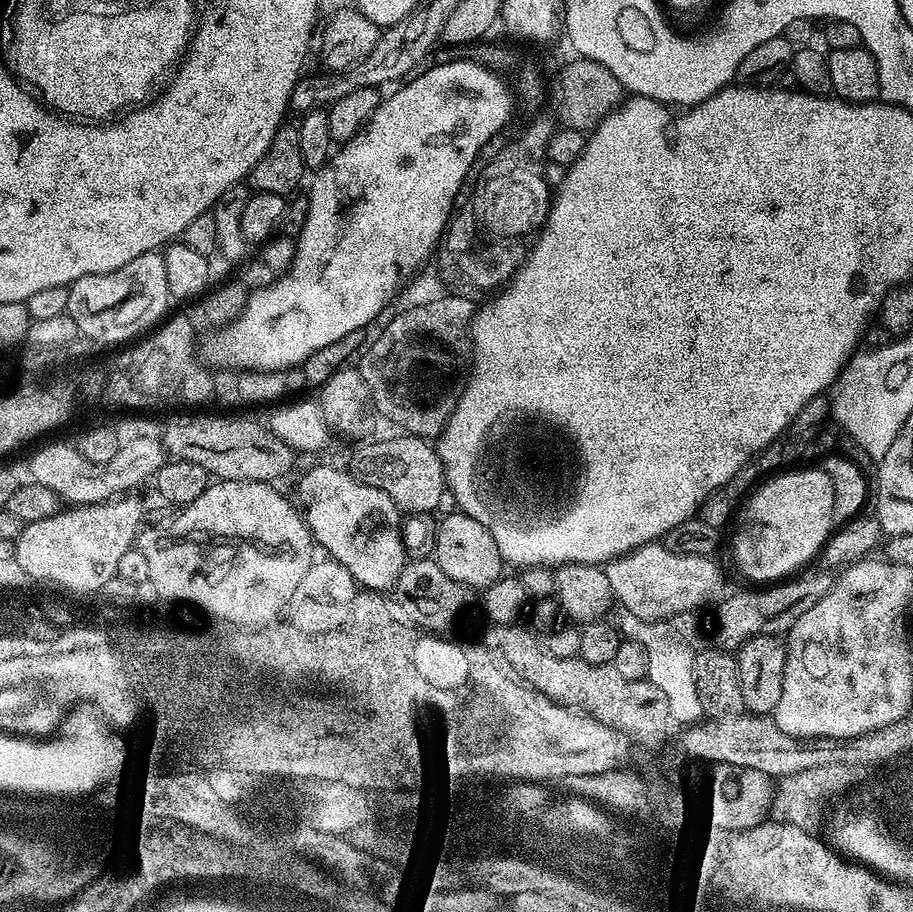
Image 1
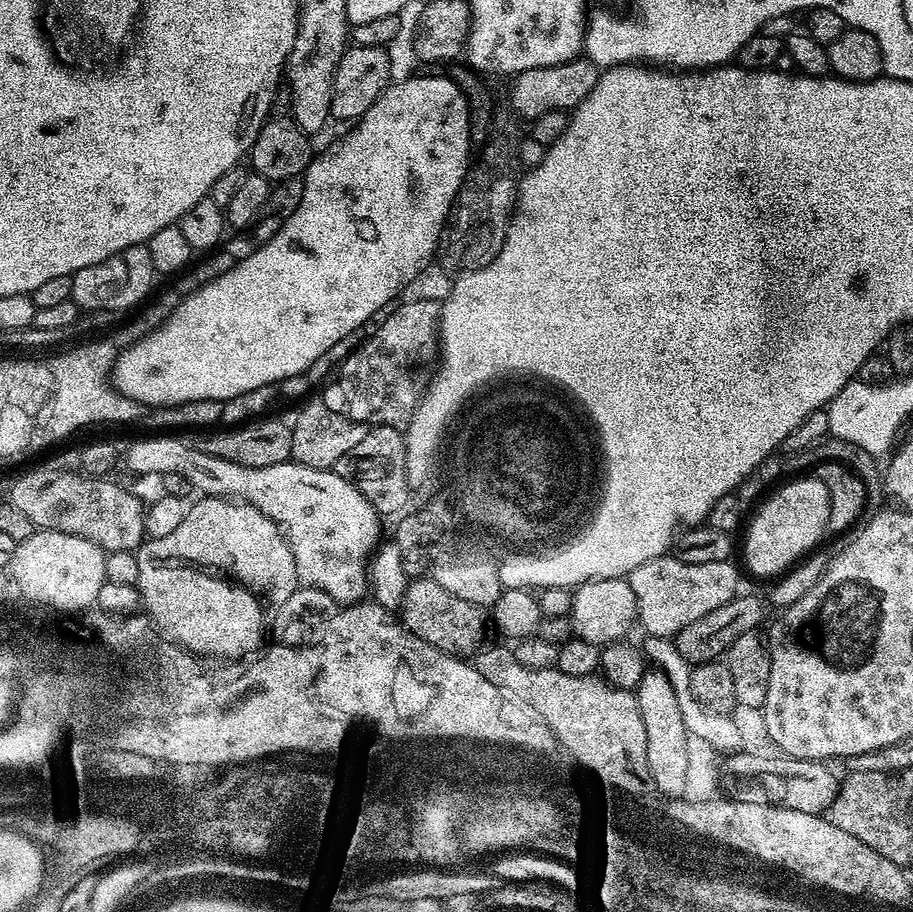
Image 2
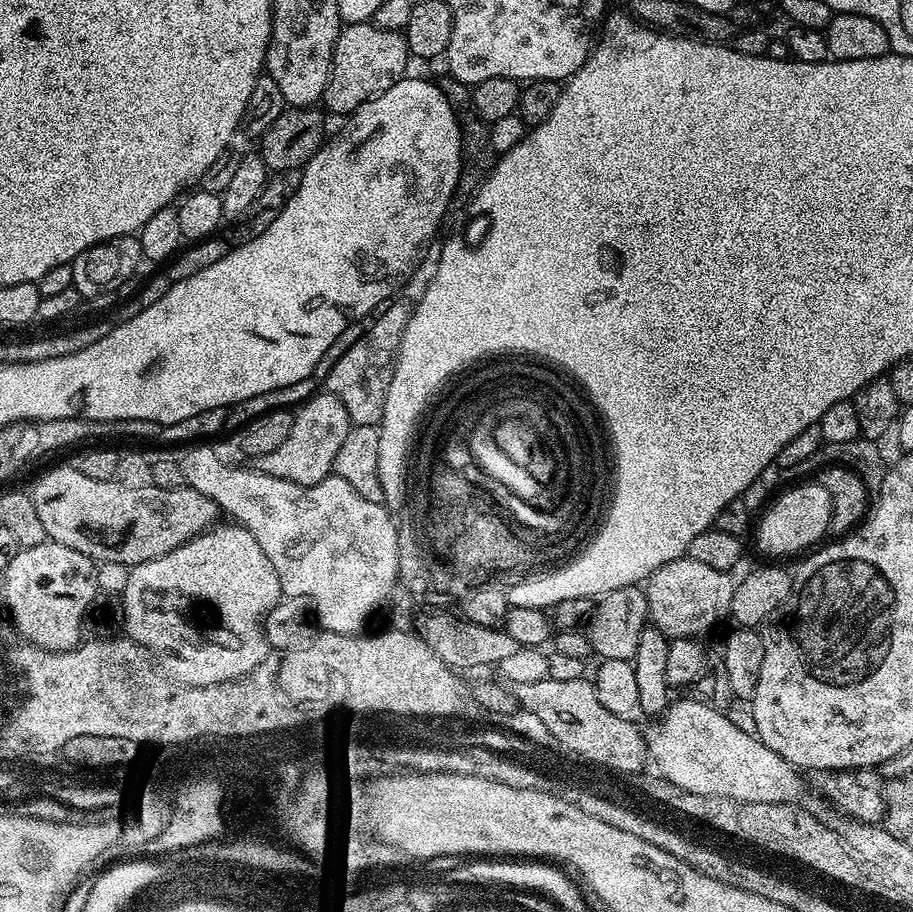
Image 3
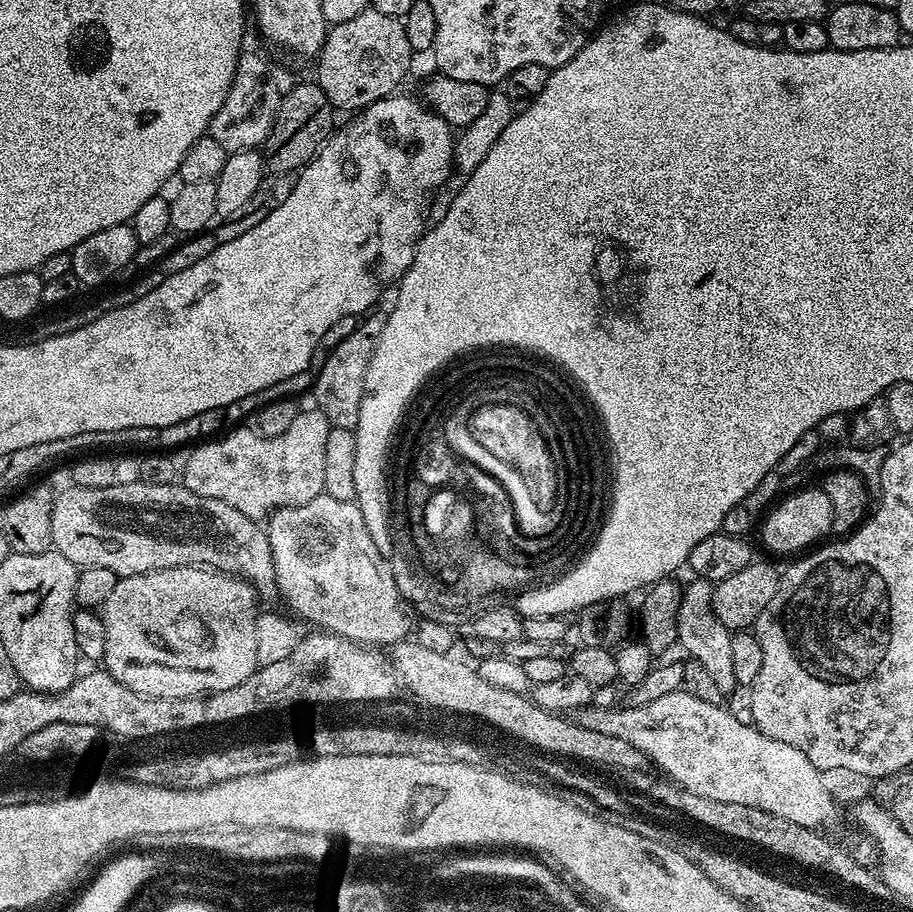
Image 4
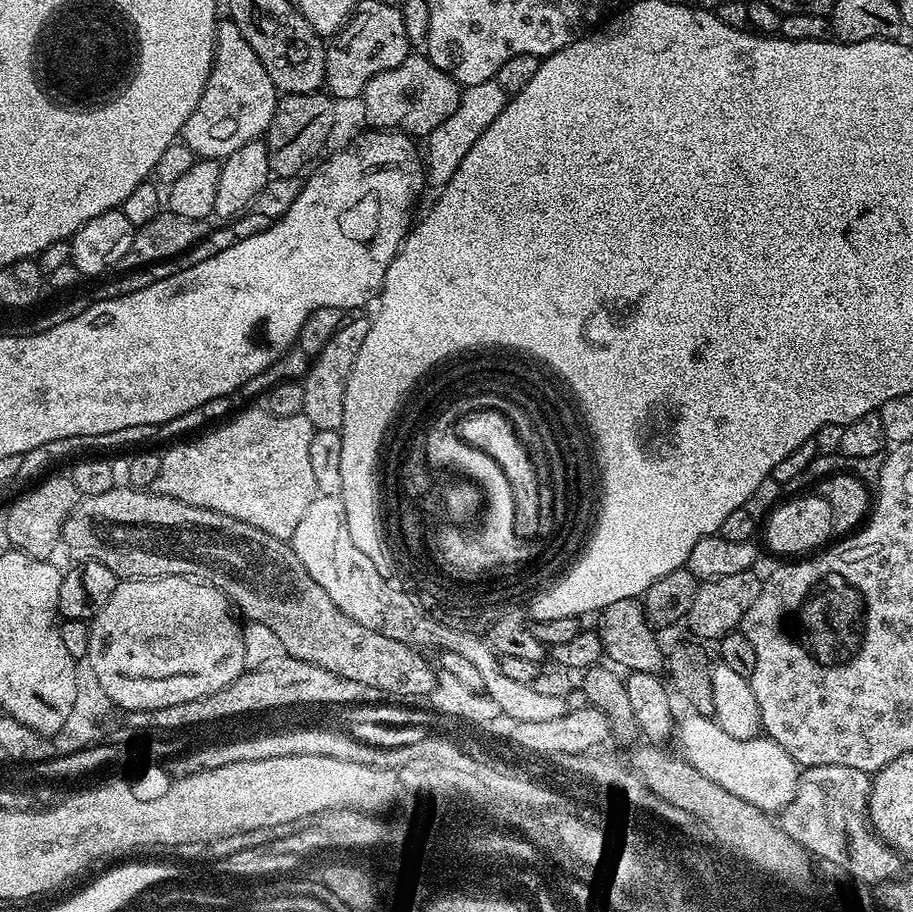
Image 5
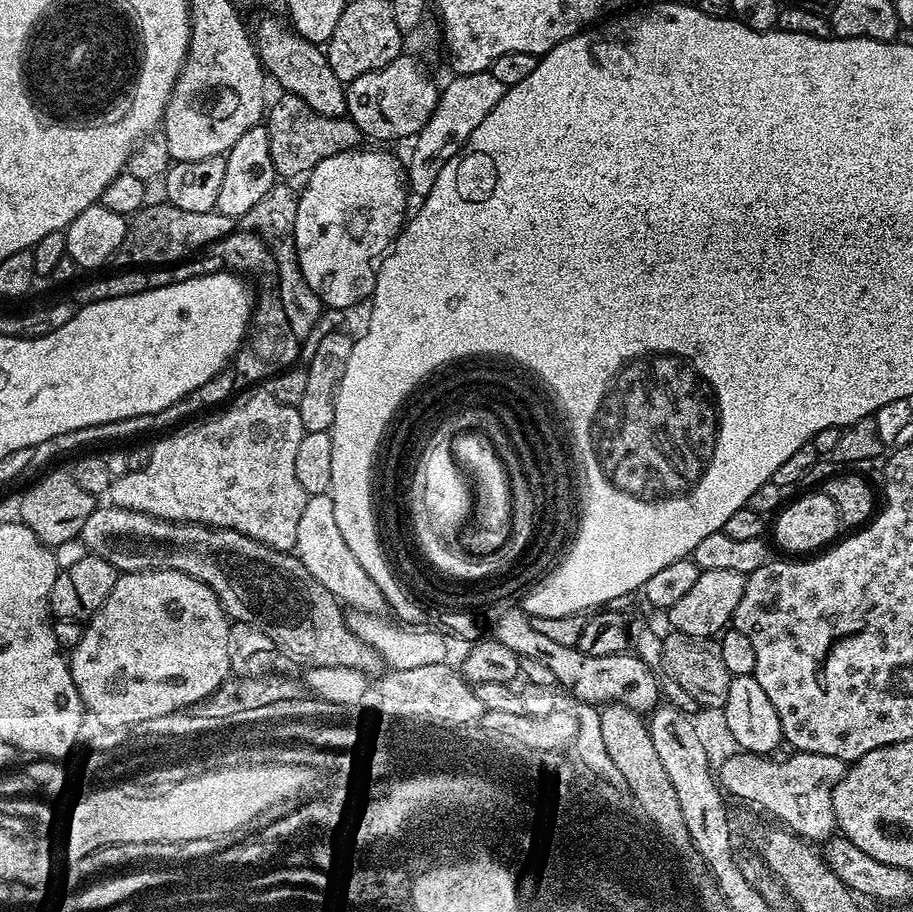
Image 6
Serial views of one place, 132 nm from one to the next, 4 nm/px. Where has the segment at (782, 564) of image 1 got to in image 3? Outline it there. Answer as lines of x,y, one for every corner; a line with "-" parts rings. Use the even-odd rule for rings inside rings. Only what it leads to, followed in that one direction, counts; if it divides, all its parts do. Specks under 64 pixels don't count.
801,482
781,491
763,509
762,515
764,517
761,520
759,517
754,528
754,536
756,532
756,540
760,543
762,551
769,552
772,556
792,556
800,551
803,553
819,545
825,539
824,532
829,531
828,523
832,517
830,494
826,494
826,490
819,482

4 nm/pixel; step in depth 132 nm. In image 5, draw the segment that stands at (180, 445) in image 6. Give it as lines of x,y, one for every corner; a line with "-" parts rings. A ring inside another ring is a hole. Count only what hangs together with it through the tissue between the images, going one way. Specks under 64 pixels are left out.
260,406
238,412
219,426
200,434
205,436
197,435
195,438
173,443
176,445
162,455
162,470
158,470
155,491
162,496
186,502
191,508
230,514
230,518
238,518
238,522
258,526
258,530
274,538
291,541
294,530
298,530
298,522
302,522
302,514
310,510
318,495
314,473
310,467
310,438
314,431
310,418
303,414
278,418

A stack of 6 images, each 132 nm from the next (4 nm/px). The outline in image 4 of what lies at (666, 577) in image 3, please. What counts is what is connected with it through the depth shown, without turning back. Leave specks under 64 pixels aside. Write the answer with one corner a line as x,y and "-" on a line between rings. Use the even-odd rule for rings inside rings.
699,578
689,579
689,584
683,585
680,594
680,605
678,606
678,618
676,619
676,639
679,647
684,647
689,652
691,659
714,678
714,686
722,694
737,691
738,685
734,678
734,665
731,660
730,638
732,632
714,614
712,605
713,581
701,580

